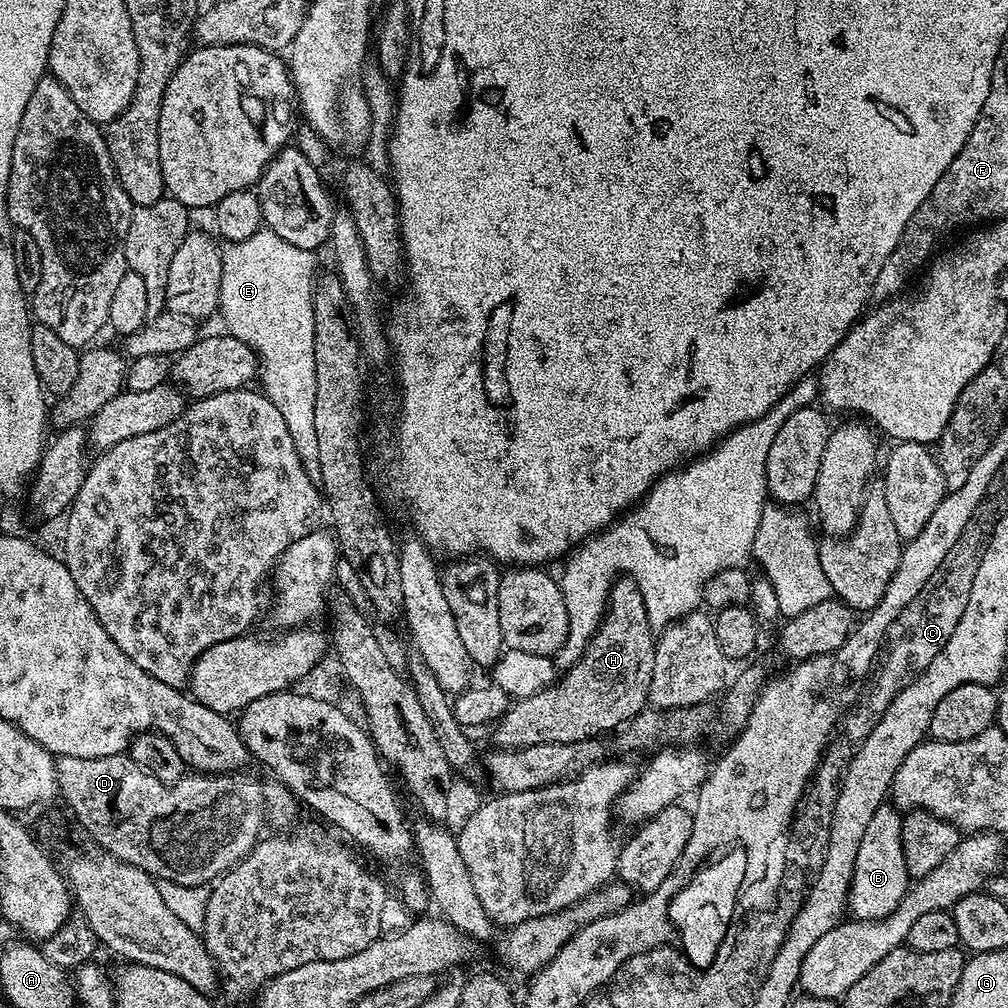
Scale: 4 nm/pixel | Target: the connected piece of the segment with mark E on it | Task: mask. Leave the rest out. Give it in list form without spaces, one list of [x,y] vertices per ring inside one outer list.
[[[261,227],[250,238],[242,242],[228,242],[220,253],[222,258],[222,282],[220,283],[219,319],[224,319],[227,335],[246,342],[258,357],[258,384],[265,396],[274,402],[274,406],[286,421],[286,430],[294,438],[294,450],[314,481],[322,478],[318,466],[318,437],[314,431],[314,393],[318,381],[314,379],[314,302],[312,301],[312,283],[318,275],[316,252],[304,250],[278,238],[274,230]]]

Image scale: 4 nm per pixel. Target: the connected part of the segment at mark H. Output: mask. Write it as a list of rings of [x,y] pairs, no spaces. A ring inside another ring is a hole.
[[[621,575],[612,585],[608,595],[608,608],[582,658],[578,658],[578,662],[574,662],[574,666],[567,669],[555,684],[538,694],[516,700],[491,729],[492,740],[496,743],[493,745],[502,749],[529,748],[539,744],[577,744],[583,740],[603,737],[603,732],[612,732],[615,728],[623,729],[629,720],[649,707],[648,695],[650,678],[654,678],[655,649],[656,636],[648,621],[648,607],[642,590],[638,590],[630,576]]]

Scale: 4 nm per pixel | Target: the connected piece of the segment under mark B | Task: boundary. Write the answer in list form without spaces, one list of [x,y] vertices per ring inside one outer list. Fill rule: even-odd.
[[[880,804],[878,810],[874,810],[874,818],[866,825],[862,842],[858,842],[847,906],[847,911],[857,920],[881,920],[886,914],[894,914],[908,893],[910,877],[906,870],[906,854],[902,854],[903,821],[901,809],[895,804]]]

